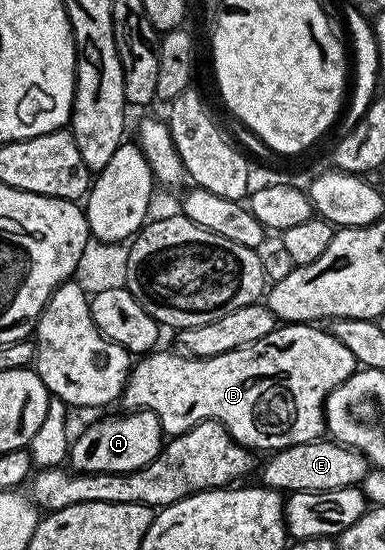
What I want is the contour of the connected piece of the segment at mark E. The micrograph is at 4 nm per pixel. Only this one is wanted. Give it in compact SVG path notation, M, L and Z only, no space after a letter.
M320 439L309 443L297 443L293 447L274 450L267 462L262 462L262 484L269 489L278 489L284 495L309 491L337 491L350 485L362 486L369 470L369 462L363 453L341 445L334 439Z

